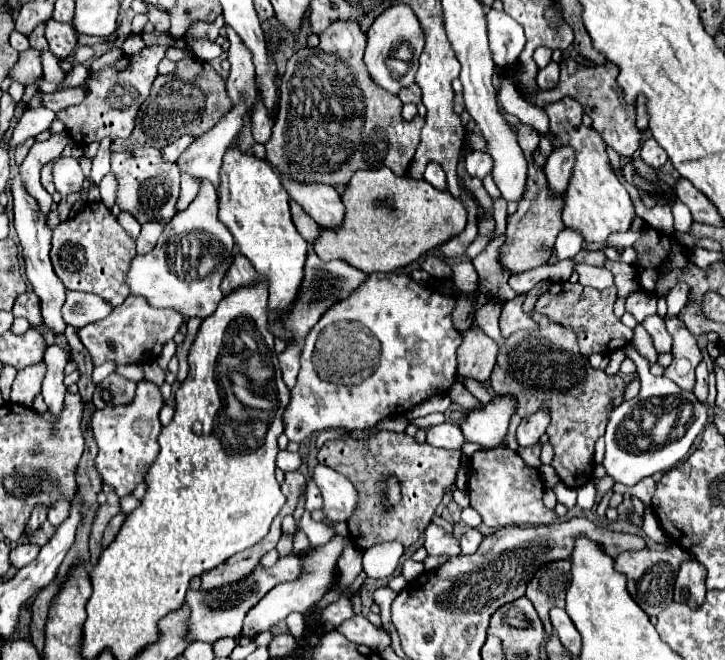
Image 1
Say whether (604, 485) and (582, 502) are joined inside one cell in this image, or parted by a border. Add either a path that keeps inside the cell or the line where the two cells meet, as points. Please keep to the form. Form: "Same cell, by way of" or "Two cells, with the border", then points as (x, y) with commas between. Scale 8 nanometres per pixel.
Two cells, with the border (591, 482), (594, 484), (595, 489), (597, 490), (596, 505)

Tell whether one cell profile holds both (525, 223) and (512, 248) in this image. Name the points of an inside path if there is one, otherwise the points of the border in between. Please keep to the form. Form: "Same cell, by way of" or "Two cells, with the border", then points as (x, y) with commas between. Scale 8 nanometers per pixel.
Same cell, by way of (525, 239)

